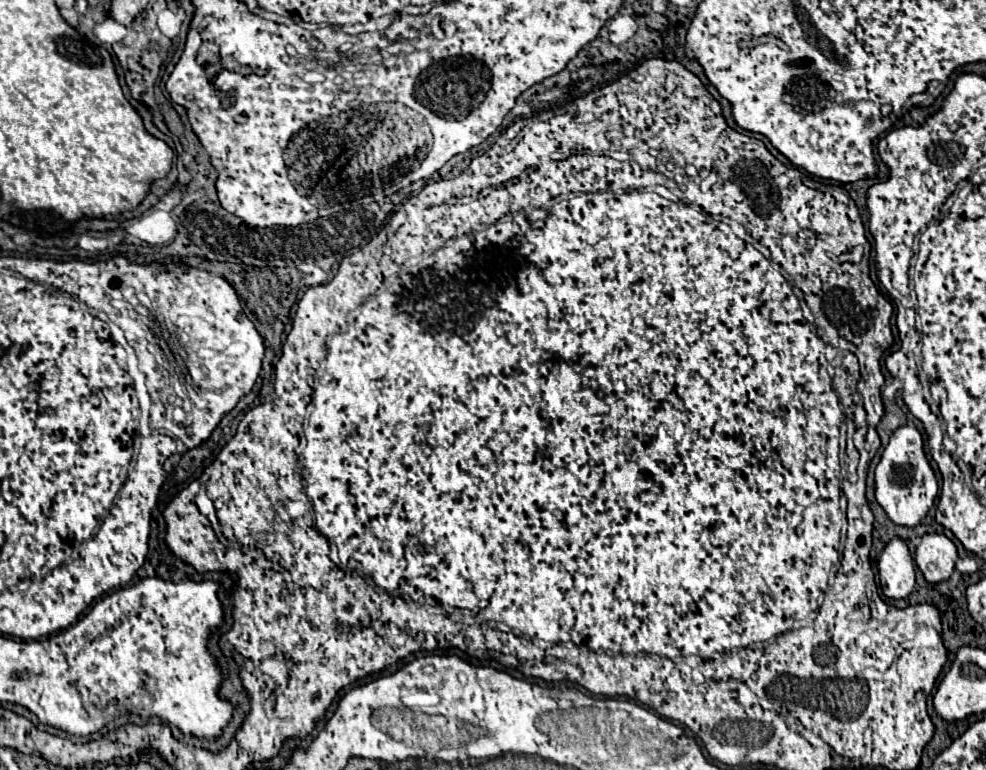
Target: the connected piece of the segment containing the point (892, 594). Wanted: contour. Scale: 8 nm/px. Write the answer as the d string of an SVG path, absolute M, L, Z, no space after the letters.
M893 538L879 558L879 584L887 598L907 600L915 586L915 564L901 538Z

